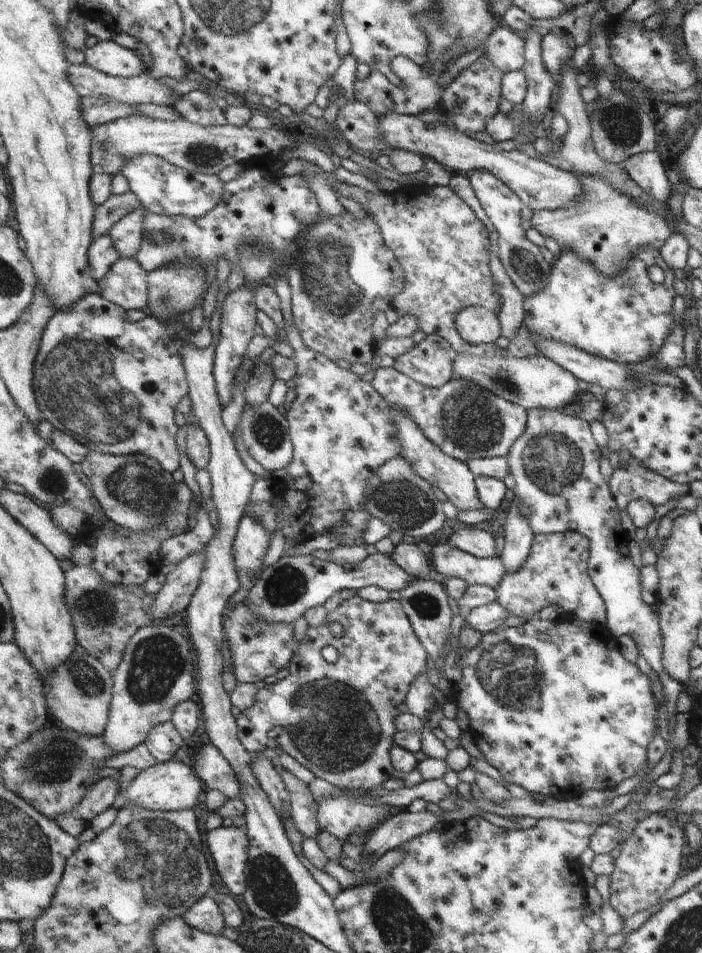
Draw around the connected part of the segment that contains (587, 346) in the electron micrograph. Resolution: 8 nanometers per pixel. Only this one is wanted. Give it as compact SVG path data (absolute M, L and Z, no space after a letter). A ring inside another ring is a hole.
M641 250L639 254L635 254L635 260L631 260L631 266L627 266L627 270L619 278L601 278L583 260L579 260L579 256L575 256L571 252L561 252L561 258L557 258L553 264L549 286L543 290L543 294L539 294L535 298L527 298L525 324L529 328L533 328L535 332L541 332L555 340L569 342L593 356L609 360L613 364L619 364L619 366L623 362L637 364L639 360L651 356L655 352L655 348L663 342L667 330L671 328L671 316L673 316L671 302L675 296L673 280L675 280L673 270L669 270L669 266L661 260L657 250ZM649 266L659 266L663 270L665 280L661 284L653 284L647 278Z

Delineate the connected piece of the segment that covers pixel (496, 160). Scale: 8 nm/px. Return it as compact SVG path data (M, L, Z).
M389 114L385 120L381 120L381 128L385 130L385 138L391 140L389 144L393 148L405 148L419 156L433 158L437 164L443 164L457 172L475 172L475 170L487 170L495 176L499 176L521 200L529 210L555 210L561 206L567 206L567 202L573 202L577 198L579 186L573 174L559 170L547 162L531 160L523 152L499 152L495 146L483 144L479 140L471 140L469 136L451 130L447 126L427 126L415 116L403 116L403 114Z

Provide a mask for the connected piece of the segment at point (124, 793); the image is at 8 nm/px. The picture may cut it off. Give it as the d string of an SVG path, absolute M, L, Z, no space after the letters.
M165 762L157 764L149 770L143 770L127 788L119 788L111 810L127 810L131 806L137 806L141 810L151 810L151 812L183 812L183 810L193 810L197 804L197 796L201 794L201 780L197 782L197 774L193 768L185 766L185 762Z

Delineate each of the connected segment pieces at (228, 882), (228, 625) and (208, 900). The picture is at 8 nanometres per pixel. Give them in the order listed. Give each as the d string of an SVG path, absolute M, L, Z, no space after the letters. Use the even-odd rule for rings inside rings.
M221 826L207 834L207 848L217 860L217 872L223 884L235 896L247 890L247 864L251 862L251 840L245 828Z
M237 604L233 610L227 612L227 620L225 620L225 630L229 636L229 644L231 644L231 652L233 652L233 664L237 666L237 682L241 684L253 684L255 682L265 682L267 676L275 676L281 668L287 668L289 662L295 658L295 638L293 634L293 626L289 624L267 624L267 622L259 622L255 618L251 618L249 608L243 604Z
M205 896L199 900L183 918L183 922L199 932L207 932L211 936L223 936L223 932L229 928L227 920L223 918L217 902L211 896Z

